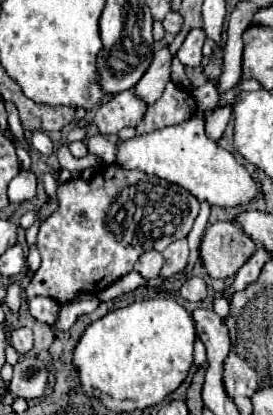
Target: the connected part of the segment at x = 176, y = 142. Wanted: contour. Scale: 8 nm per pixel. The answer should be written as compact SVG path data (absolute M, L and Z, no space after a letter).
M195 115L193 119L175 125L157 129L153 133L135 135L133 139L119 141L115 151L115 163L125 169L137 169L145 175L155 175L169 183L175 183L195 195L199 201L207 201L219 207L235 207L255 199L257 187L251 175L235 157L221 149L215 141L205 135L205 119Z

